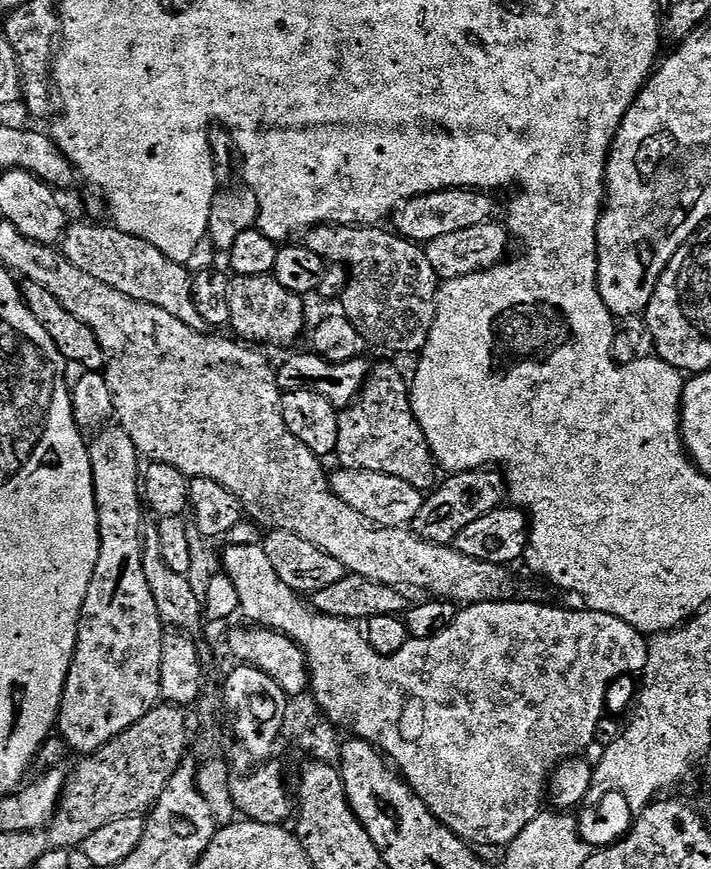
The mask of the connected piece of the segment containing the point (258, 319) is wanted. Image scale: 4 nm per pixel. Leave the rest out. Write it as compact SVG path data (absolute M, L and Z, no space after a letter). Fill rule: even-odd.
M237 275L230 296L231 330L244 342L260 344L292 344L304 332L305 297L287 292L274 278L260 278L255 281L256 296L248 297L250 280Z

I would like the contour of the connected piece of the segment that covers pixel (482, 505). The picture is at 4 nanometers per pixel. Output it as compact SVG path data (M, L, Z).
M489 466L475 468L469 472L457 472L454 479L445 479L425 499L422 510L413 518L410 528L426 542L452 546L463 537L471 524L478 522L478 518L486 518L486 514L501 507L505 500L506 476L503 471Z

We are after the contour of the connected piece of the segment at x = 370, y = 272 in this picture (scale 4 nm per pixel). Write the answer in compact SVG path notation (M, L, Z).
M318 224L303 233L302 243L329 264L343 264L351 270L350 287L338 304L344 307L343 315L364 335L365 341L373 340L392 352L416 354L426 346L436 321L438 279L421 245L385 228Z

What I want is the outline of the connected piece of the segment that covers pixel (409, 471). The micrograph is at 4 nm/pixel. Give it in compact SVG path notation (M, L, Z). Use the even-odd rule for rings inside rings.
M392 364L375 365L360 395L340 412L335 455L343 467L390 474L421 490L435 489L442 480L432 447L412 409L409 381Z

